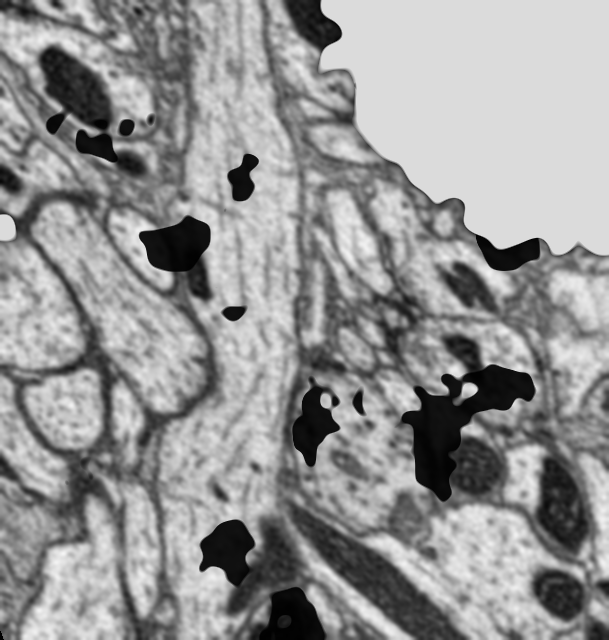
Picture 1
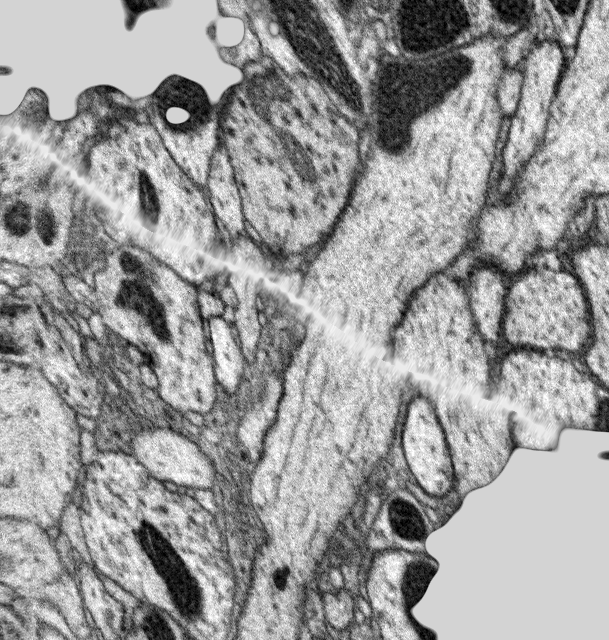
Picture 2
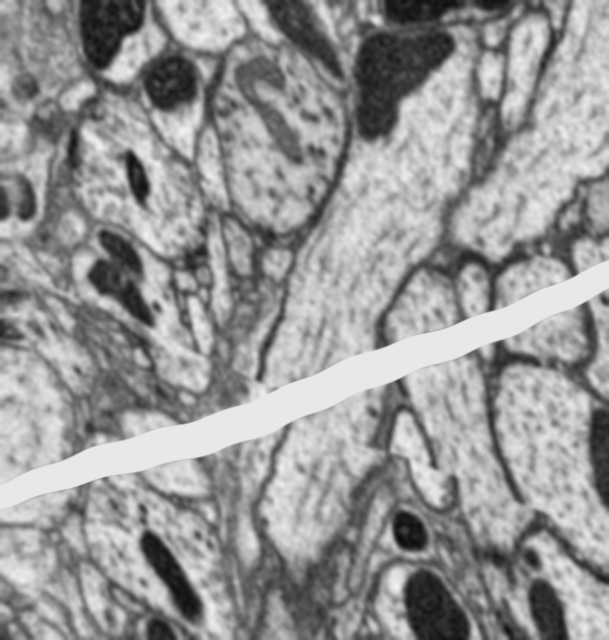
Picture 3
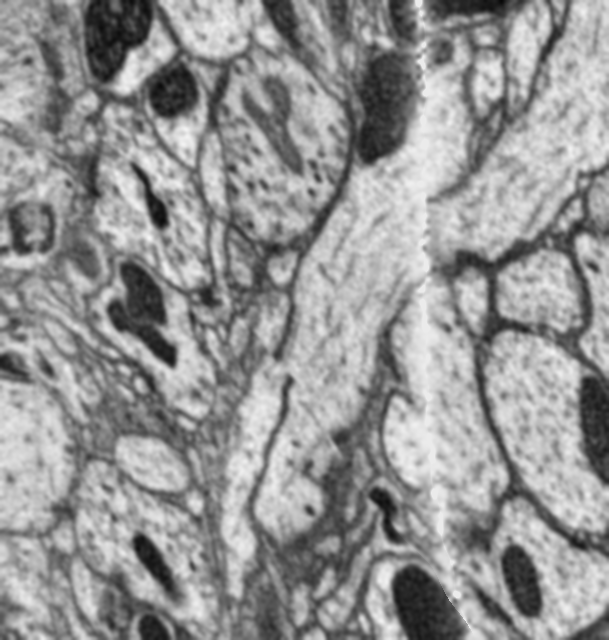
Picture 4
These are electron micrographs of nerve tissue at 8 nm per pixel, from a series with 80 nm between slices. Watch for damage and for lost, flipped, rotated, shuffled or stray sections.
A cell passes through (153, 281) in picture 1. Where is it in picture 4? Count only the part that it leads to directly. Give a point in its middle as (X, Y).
(405, 441)

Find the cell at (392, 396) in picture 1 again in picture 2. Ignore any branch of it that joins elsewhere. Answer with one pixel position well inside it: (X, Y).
(224, 194)

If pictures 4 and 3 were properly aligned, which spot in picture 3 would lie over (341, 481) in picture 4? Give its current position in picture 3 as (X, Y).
(348, 484)

